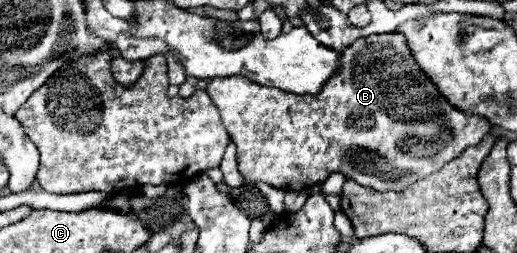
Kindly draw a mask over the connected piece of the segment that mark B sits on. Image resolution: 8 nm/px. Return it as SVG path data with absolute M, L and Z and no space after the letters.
M398 33L370 35L368 39L358 39L358 43L352 43L348 47L348 51L342 51L342 71L338 75L334 75L334 79L330 79L330 83L326 83L326 87L318 95L290 95L288 91L278 91L274 87L262 87L262 85L250 83L250 79L242 79L242 77L212 79L206 93L210 95L212 103L218 107L224 127L238 147L238 169L244 175L246 183L250 185L250 183L256 183L256 181L264 181L264 183L268 183L272 187L278 187L278 189L284 189L284 191L304 191L312 185L320 185L334 171L346 175L348 179L364 183L366 187L372 187L376 191L402 191L402 189L410 187L414 181L418 181L422 177L428 177L428 175L436 173L438 169L442 169L448 161L458 157L466 147L478 145L482 141L482 137L490 131L490 123L488 123L486 117L466 115L466 113L454 109L438 93L434 83L430 83L430 79L426 79L426 75L422 75L422 69L418 67L418 63L414 63L414 57L410 55L410 51L406 47L406 41Z

